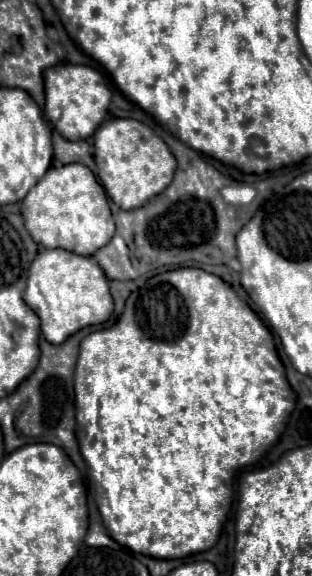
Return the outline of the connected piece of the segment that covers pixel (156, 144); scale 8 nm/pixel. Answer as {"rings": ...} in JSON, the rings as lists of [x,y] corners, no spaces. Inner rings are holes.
{"rings":[[[108,118],[100,124],[94,132],[94,160],[102,186],[122,210],[134,210],[160,194],[176,170],[176,158],[164,140],[152,128],[132,118]]]}

